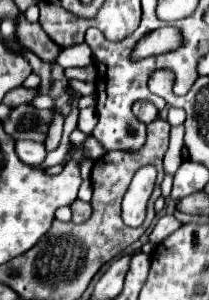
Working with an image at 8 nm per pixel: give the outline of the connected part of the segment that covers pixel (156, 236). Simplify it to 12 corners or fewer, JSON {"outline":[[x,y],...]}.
{"outline":[[162,216],[150,232],[150,242],[160,244],[180,222],[174,216]]}

